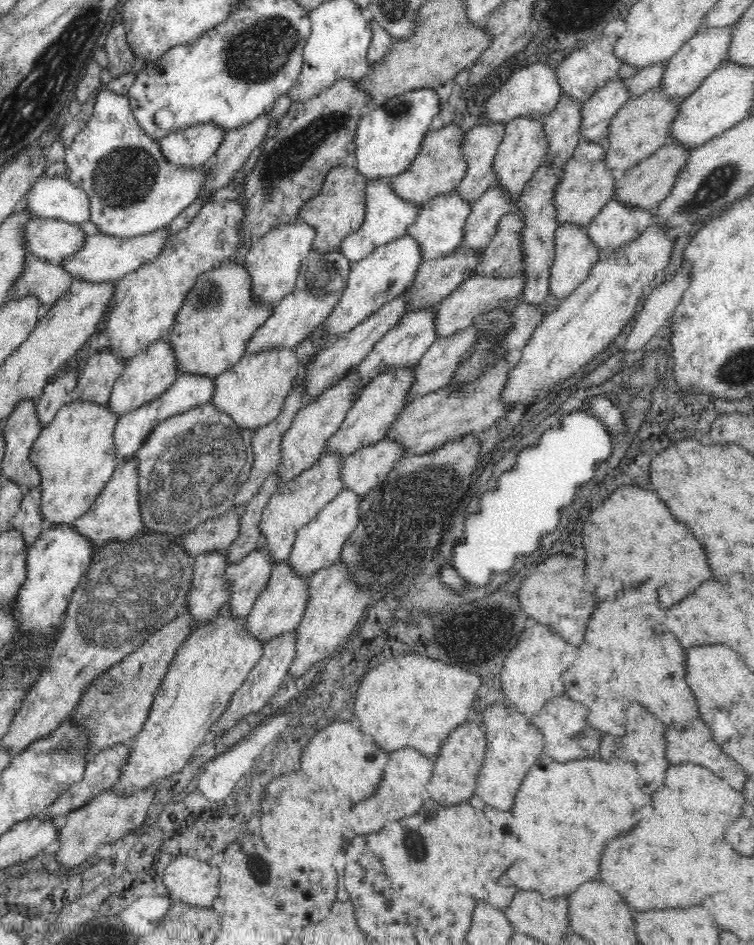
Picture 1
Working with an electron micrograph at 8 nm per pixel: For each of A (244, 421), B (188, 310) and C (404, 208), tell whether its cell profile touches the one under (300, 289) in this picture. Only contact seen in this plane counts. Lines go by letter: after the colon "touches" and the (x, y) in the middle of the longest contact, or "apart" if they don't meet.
A: touches (271, 349)
B: touches (256, 330)
C: touches (345, 256)

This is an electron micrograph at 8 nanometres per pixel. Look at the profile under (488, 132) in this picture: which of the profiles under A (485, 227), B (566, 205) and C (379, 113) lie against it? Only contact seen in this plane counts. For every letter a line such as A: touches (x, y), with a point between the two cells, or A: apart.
A: touches (483, 193)
B: apart
C: apart

